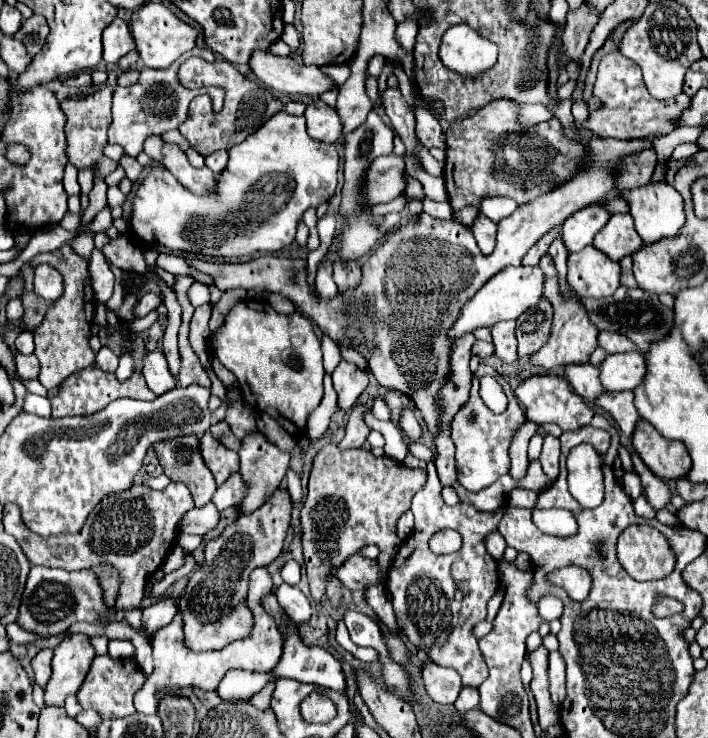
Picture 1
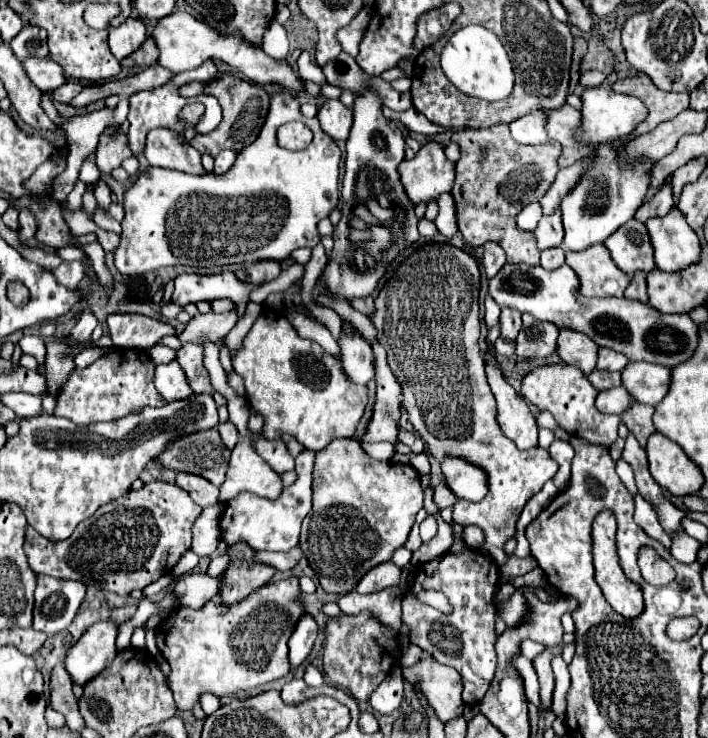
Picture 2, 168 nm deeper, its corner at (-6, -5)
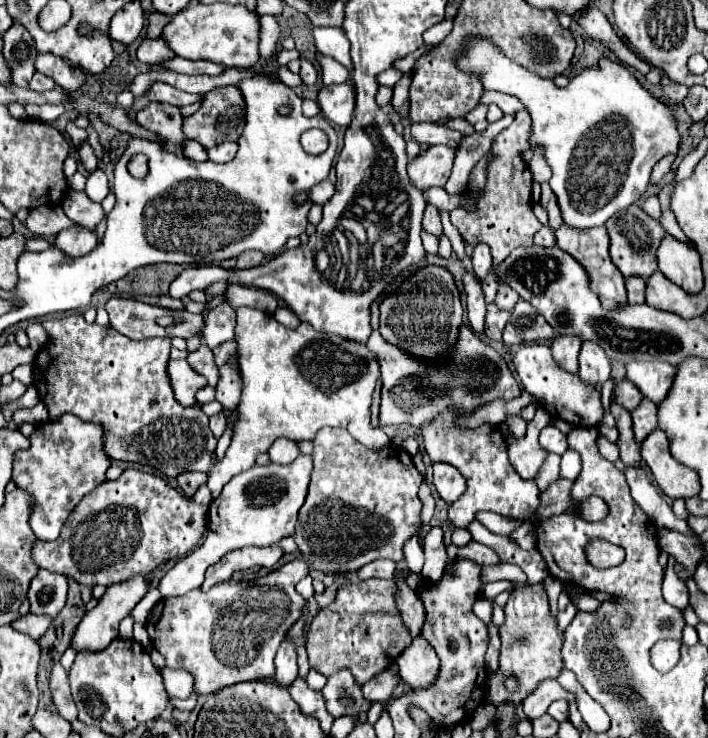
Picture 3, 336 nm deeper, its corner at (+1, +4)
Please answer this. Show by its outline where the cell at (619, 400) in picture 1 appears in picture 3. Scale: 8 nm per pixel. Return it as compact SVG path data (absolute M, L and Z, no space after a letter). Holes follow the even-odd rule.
M642 400L638 404L638 408L634 408L632 412L632 420L634 420L634 434L636 434L636 442L642 442L652 430L656 430L658 422L656 422L656 404L652 400Z

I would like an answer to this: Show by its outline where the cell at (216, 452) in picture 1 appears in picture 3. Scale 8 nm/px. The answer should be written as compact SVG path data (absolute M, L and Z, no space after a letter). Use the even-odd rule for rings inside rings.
M78 312L64 318L42 320L42 326L50 340L34 360L34 386L38 388L40 400L46 404L50 418L70 412L84 422L102 424L106 428L106 454L112 456L112 460L148 464L170 478L176 478L188 470L208 472L208 468L214 464L218 440L210 432L208 416L200 408L178 404L170 392L170 382L166 380L166 360L172 346L170 338L130 340L114 332L114 328L88 324Z

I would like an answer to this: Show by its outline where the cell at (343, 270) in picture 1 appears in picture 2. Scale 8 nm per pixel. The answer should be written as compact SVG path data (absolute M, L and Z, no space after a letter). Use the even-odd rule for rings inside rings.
M367 297L367 299L355 299L351 305L353 305L357 311L361 311L363 315L367 315L367 317L371 317L371 315L373 315L373 309L375 309L373 297Z

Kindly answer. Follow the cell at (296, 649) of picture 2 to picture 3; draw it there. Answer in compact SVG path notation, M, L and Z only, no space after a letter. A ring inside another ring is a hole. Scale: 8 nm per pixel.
M284 640L276 654L276 684L288 686L298 676L298 664L296 664L296 648L290 640Z

